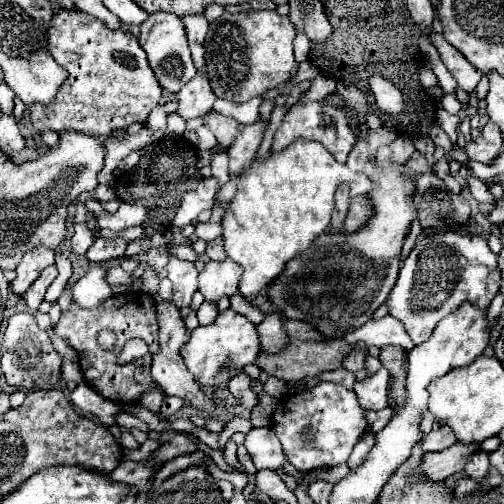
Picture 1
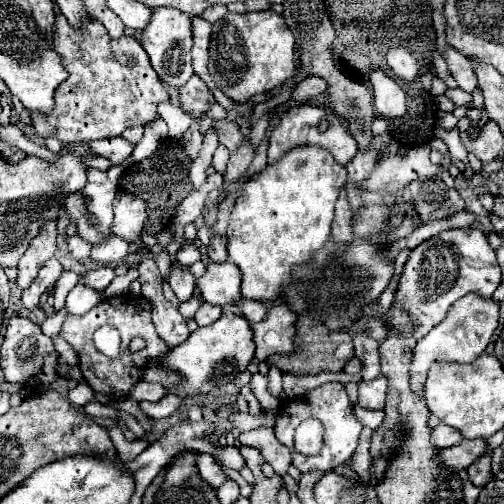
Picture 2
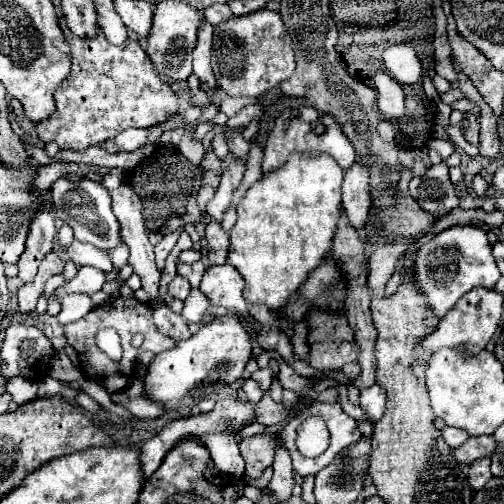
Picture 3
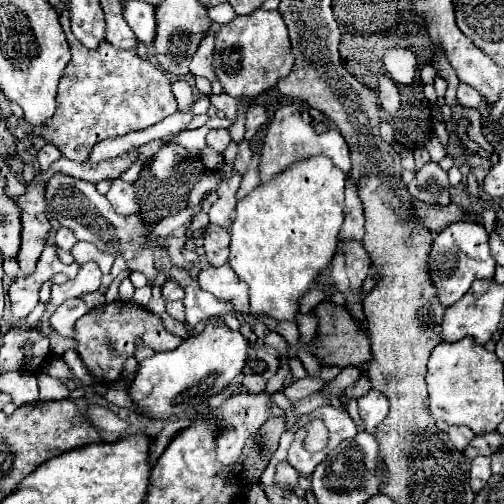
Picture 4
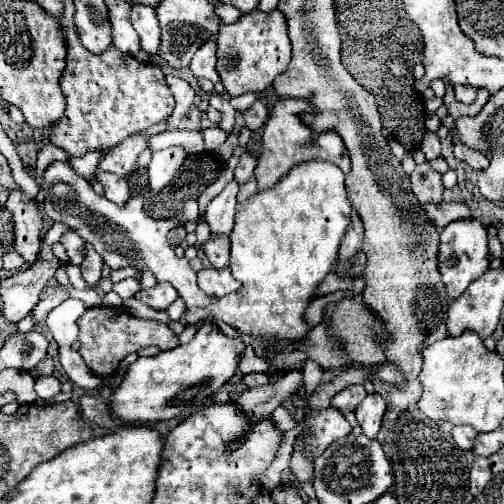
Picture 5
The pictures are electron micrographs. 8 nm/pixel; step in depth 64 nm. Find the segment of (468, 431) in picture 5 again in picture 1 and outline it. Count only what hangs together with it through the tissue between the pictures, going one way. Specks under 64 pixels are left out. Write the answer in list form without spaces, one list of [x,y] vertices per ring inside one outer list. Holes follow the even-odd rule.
[[[440,426],[438,430],[432,430],[430,434],[424,436],[424,440],[420,442],[420,448],[424,452],[438,452],[438,450],[444,450],[452,444],[456,444],[452,430],[448,430],[448,426]]]

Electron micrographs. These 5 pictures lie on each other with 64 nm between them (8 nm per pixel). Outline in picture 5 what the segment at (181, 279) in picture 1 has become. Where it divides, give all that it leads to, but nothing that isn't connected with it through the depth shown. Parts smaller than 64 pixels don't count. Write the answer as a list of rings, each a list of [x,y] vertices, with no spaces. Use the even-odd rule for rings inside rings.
[[[160,282],[156,288],[142,288],[136,292],[136,300],[142,304],[148,304],[150,308],[156,310],[166,310],[166,306],[170,306],[180,294],[176,292],[176,288],[172,288],[172,284],[164,284]]]

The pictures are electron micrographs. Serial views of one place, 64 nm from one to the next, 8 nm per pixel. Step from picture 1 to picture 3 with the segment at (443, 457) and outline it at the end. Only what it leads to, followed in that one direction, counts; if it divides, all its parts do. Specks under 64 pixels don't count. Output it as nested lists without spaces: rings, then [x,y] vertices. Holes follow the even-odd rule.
[[[476,436],[476,438],[468,438],[460,448],[452,450],[452,454],[456,462],[472,464],[478,458],[492,456],[494,448],[496,448],[496,442],[492,436]]]

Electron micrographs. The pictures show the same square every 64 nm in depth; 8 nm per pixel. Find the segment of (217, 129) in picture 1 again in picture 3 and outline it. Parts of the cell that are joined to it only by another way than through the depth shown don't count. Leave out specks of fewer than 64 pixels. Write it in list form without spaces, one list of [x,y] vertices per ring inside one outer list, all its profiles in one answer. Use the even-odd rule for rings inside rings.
[[[224,130],[224,136],[226,136],[226,140],[228,140],[228,148],[230,148],[230,152],[232,152],[236,158],[246,160],[248,150],[250,150],[250,144],[242,138],[242,134],[236,132],[236,130]]]

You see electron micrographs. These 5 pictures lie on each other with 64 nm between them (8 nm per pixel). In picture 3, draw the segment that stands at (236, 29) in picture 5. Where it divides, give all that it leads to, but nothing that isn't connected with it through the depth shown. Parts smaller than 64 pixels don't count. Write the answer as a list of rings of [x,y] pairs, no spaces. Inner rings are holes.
[[[256,10],[246,16],[232,16],[214,26],[212,70],[218,86],[230,96],[260,96],[266,90],[288,80],[294,72],[292,40],[278,12]]]

